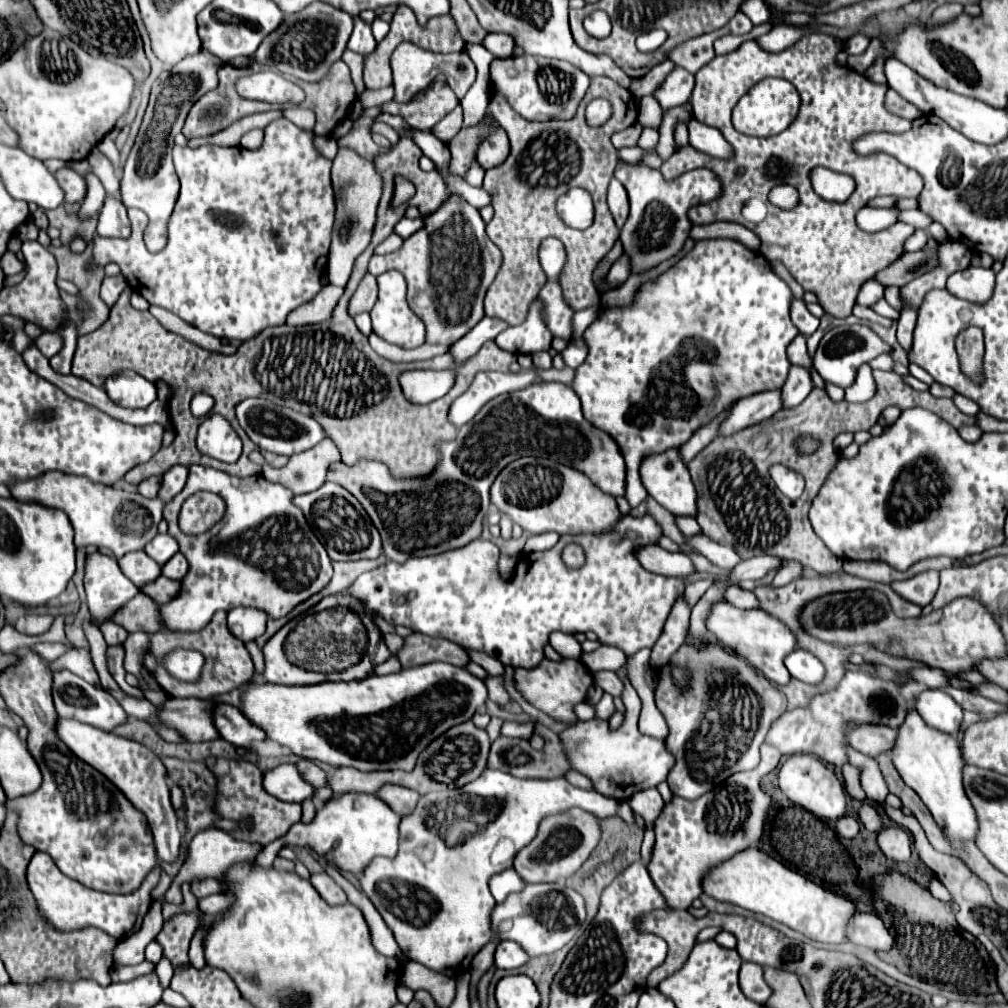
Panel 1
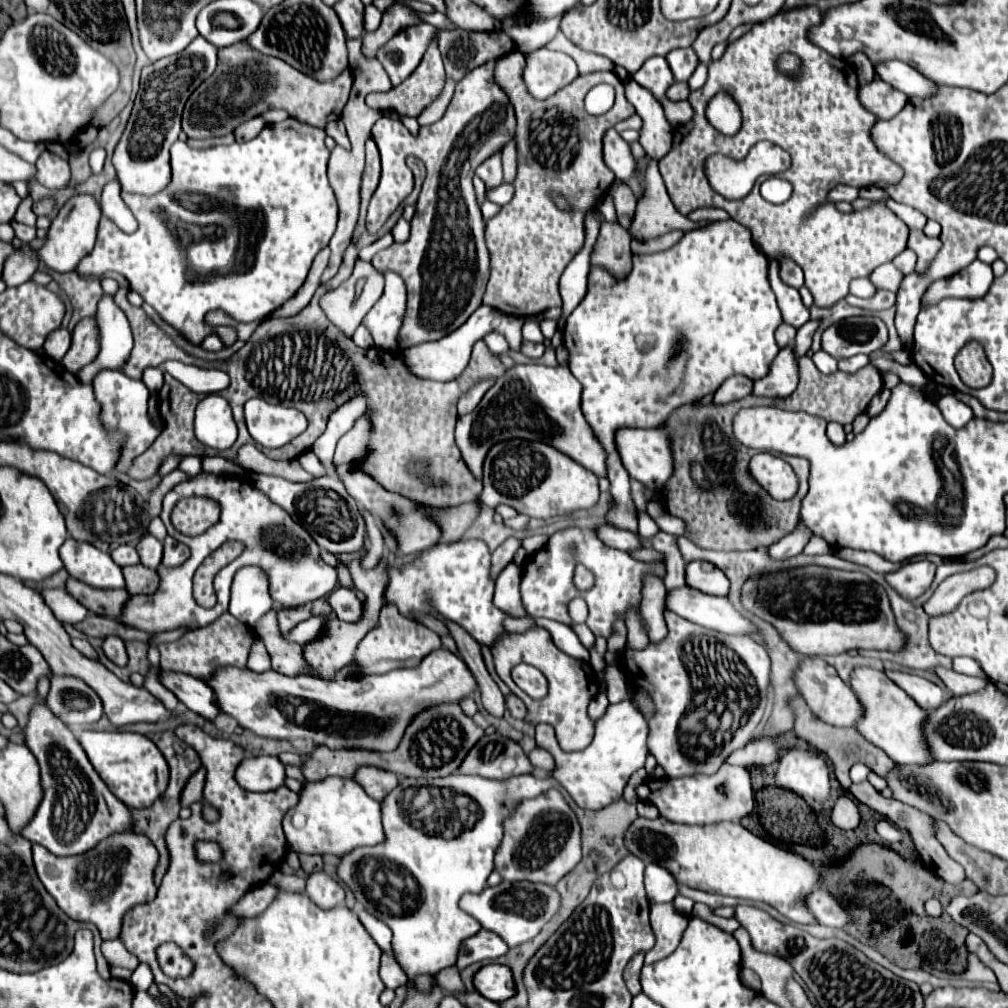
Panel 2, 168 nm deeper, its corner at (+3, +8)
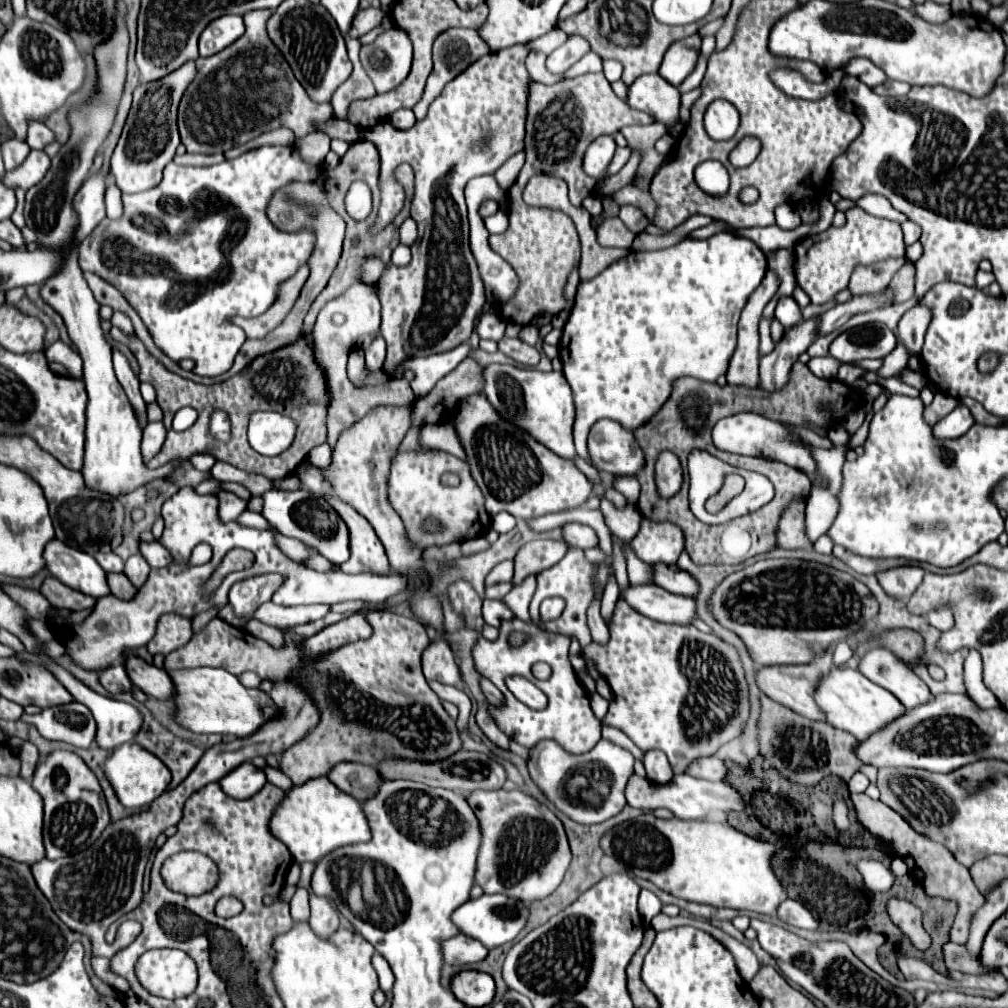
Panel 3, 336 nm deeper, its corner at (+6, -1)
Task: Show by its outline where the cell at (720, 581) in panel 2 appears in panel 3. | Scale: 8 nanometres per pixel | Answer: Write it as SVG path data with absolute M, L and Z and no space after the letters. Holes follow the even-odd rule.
M653 564L653 584L665 588L667 592L683 596L695 596L697 590L695 578L679 570L675 564Z

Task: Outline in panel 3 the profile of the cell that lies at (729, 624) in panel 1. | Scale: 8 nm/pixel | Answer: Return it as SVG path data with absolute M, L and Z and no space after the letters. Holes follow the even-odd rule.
M629 584L621 592L621 598L631 608L657 622L691 624L691 620L695 618L693 598L675 596L663 588L655 588L655 584L643 584L643 586Z

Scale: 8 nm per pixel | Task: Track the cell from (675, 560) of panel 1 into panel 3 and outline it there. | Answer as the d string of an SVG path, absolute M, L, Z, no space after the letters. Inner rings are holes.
M563 524L563 540L573 548L595 548L597 546L597 534L593 528L583 524Z

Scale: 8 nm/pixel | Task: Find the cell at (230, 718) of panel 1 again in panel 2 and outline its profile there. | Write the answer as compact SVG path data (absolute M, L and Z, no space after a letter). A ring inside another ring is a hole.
M160 673L160 681L194 713L202 715L208 721L214 721L222 709L216 703L214 691L206 681L198 681L190 675L166 675Z

